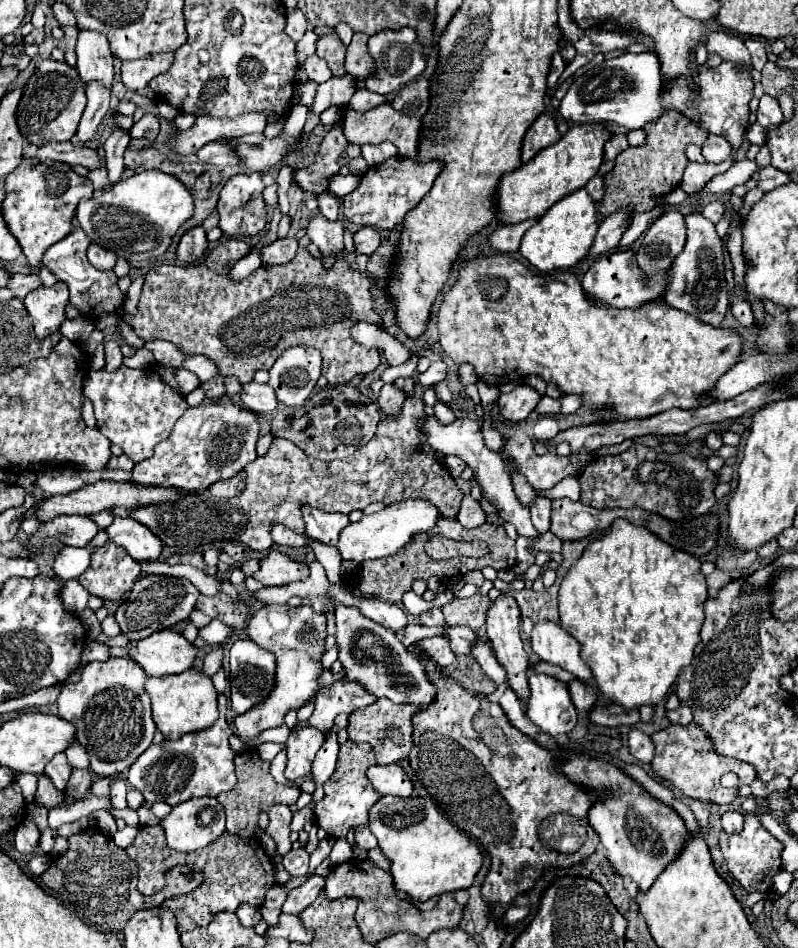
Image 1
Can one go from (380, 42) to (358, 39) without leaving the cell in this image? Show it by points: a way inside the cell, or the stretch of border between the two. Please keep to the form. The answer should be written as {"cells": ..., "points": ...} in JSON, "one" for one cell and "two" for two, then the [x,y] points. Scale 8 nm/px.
{"cells":"two","points":[[362,82],[367,78],[367,75],[369,75],[369,73],[373,72],[374,67],[373,60],[371,59],[367,47],[367,43],[370,36]]}

